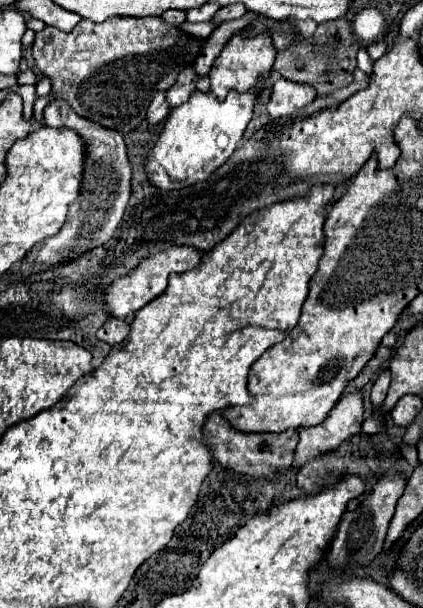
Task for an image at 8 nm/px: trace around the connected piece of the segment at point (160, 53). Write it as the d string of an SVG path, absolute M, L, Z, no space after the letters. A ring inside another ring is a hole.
M159 16L111 18L101 24L95 24L93 20L81 20L73 32L61 32L53 26L45 26L41 32L37 32L33 42L33 60L39 72L51 80L51 94L55 98L67 100L75 114L87 120L95 120L105 128L127 134L139 128L139 124L145 120L145 112L153 100L153 94L157 90L171 88L181 68L195 64L201 48L203 38L193 38L181 28L167 24Z

